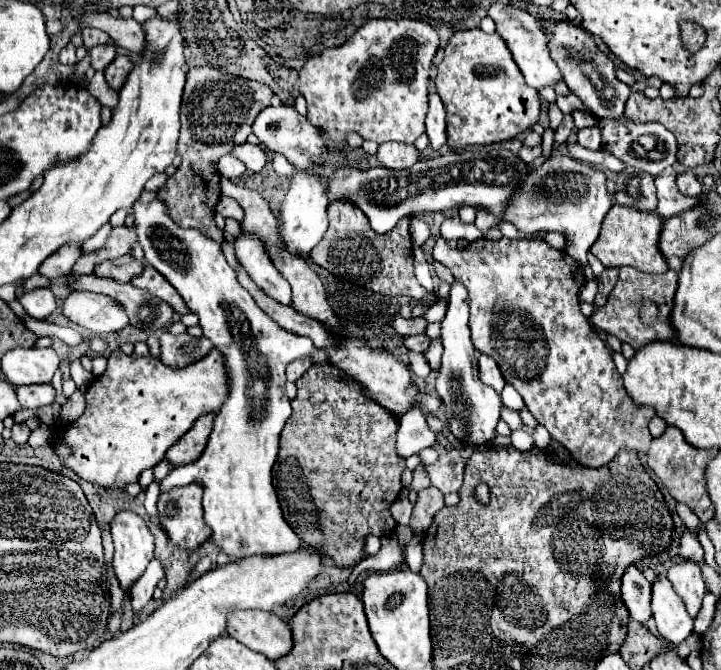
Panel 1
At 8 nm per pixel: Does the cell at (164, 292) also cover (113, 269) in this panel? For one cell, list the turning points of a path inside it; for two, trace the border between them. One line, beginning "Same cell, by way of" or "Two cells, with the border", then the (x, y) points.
Two cells, with the border (130, 283), (132, 279), (135, 279), (138, 275), (141, 275), (144, 272), (146, 263)

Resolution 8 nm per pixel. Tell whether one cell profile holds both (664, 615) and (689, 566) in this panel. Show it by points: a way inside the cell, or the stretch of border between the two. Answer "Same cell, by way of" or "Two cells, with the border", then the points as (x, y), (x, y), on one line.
Two cells, with the border (666, 572), (673, 583), (675, 592), (683, 599), (684, 605), (687, 607), (692, 619), (694, 619)

